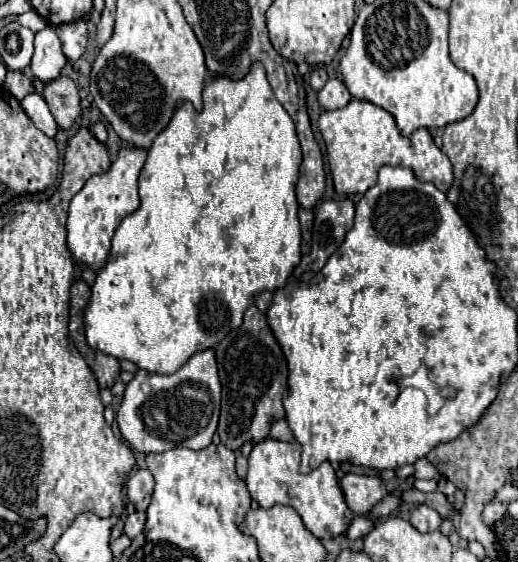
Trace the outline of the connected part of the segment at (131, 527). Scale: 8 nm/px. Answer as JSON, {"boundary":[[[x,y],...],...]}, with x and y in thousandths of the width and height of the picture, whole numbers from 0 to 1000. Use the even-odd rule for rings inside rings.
{"boundary":[[[261,909],[241,923],[241,952],[249,952],[253,959],[264,956],[276,945],[280,934],[280,913],[276,909]]]}

